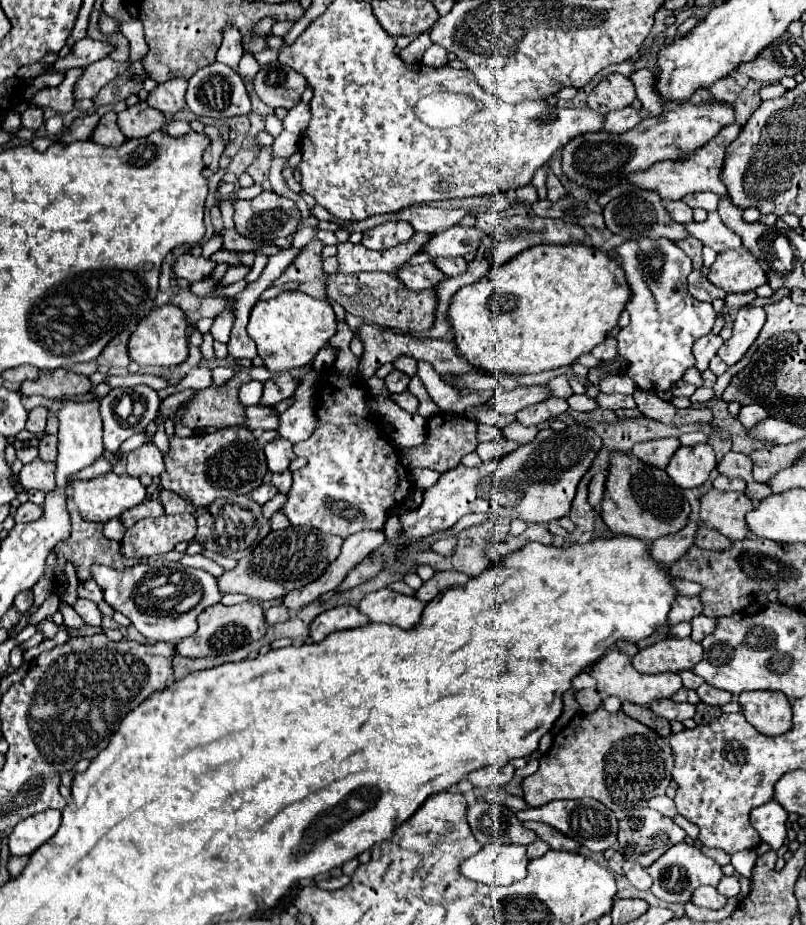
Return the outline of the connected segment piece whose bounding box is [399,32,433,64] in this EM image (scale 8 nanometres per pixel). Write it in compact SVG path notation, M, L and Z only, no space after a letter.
M425 32L425 34L413 38L413 42L411 42L407 48L403 48L403 50L399 52L399 58L401 58L403 62L407 62L407 64L421 62L423 52L425 52L431 44L433 44L433 42L431 42L431 36L429 36L429 32Z

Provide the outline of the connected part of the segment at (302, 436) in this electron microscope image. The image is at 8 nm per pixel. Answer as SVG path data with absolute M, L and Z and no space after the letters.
M307 380L299 384L299 392L295 392L295 396L299 396L299 400L295 400L293 406L279 416L277 428L279 436L293 444L307 440L315 428L315 412L311 408L311 400L315 394L307 390Z

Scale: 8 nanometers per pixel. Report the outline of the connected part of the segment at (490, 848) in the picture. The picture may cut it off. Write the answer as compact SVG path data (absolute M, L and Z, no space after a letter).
M491 842L461 864L461 874L489 886L509 886L527 876L525 846Z

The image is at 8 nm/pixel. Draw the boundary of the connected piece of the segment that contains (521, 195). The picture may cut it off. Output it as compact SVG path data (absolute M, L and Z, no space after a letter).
M527 184L519 190L515 190L515 198L527 206L531 206L535 200L537 200L537 188L533 184Z

